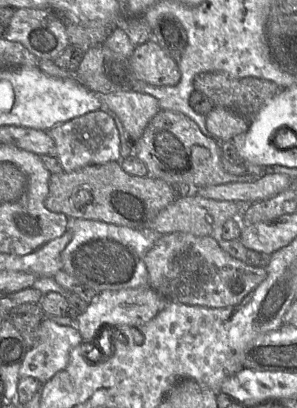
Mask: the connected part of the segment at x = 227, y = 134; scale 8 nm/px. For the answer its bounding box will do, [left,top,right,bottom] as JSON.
[205,107,249,141]

